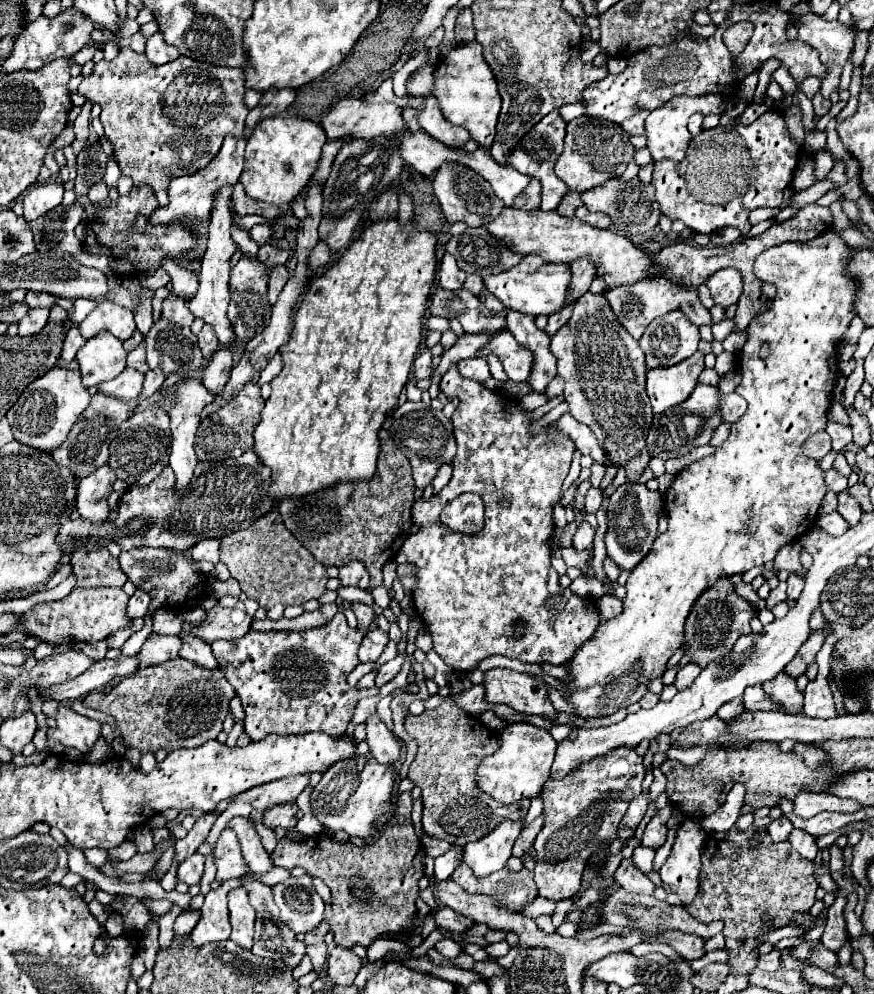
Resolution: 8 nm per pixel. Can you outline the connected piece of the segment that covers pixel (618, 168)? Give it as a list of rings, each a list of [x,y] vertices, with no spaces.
[[[583,115],[579,119],[573,119],[567,123],[567,137],[565,137],[565,149],[555,165],[557,177],[569,185],[571,191],[589,191],[607,179],[619,177],[627,163],[633,159],[635,147],[629,141],[629,133],[621,129],[617,123],[605,123],[605,119]]]

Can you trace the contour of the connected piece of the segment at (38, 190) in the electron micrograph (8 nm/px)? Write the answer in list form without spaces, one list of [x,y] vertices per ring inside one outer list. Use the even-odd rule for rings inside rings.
[[[47,181],[39,187],[33,187],[23,199],[25,219],[33,221],[33,219],[45,215],[47,211],[61,205],[61,199],[63,199],[63,185],[57,181]]]

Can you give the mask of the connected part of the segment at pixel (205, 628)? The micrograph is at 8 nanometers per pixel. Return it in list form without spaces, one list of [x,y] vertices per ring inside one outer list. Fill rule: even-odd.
[[[241,601],[235,607],[223,607],[217,603],[207,611],[207,619],[199,627],[185,623],[183,631],[201,637],[207,643],[213,643],[217,639],[243,637],[251,629],[251,623],[253,623],[253,617],[247,615],[245,605]]]

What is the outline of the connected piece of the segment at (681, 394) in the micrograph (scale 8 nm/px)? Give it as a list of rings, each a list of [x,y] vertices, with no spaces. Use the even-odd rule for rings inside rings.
[[[697,351],[679,365],[667,369],[647,371],[647,395],[651,399],[653,413],[663,413],[665,409],[683,403],[697,385],[699,373],[705,369],[703,353]]]

